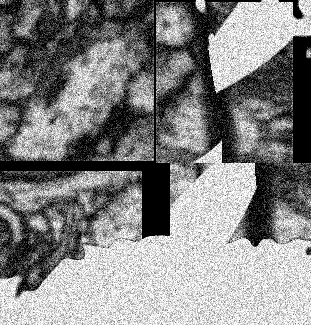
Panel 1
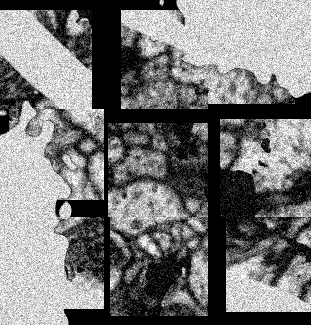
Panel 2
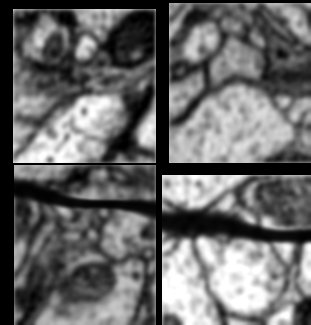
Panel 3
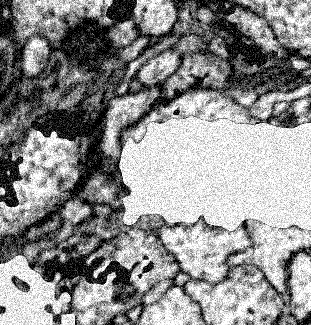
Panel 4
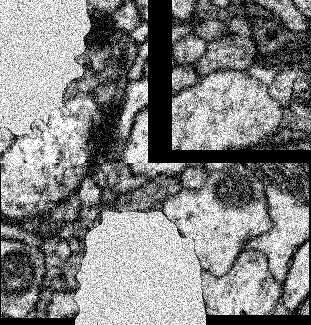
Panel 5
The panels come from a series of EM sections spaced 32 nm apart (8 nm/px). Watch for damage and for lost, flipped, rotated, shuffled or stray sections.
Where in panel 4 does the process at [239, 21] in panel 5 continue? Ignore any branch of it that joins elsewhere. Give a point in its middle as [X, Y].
[218, 46]

